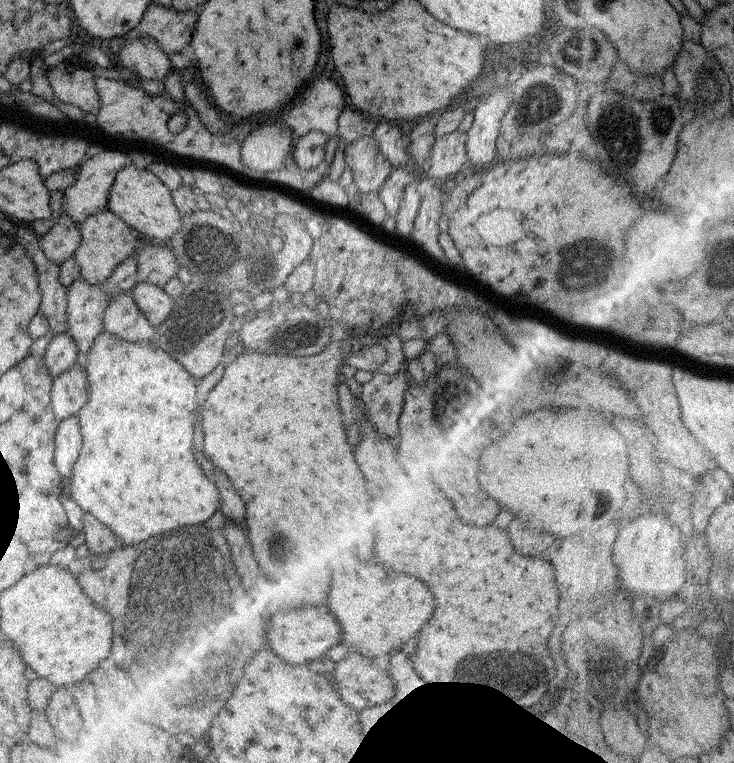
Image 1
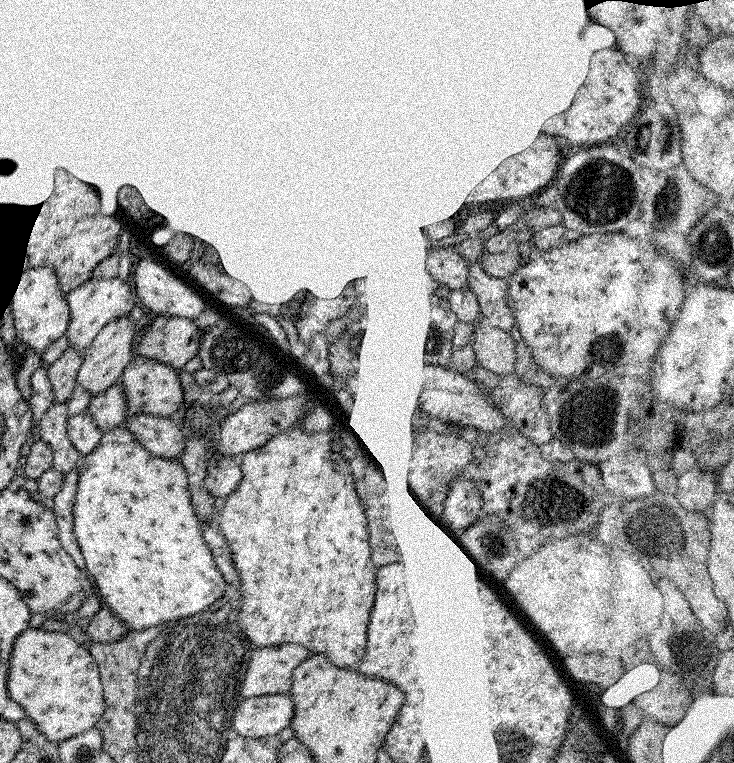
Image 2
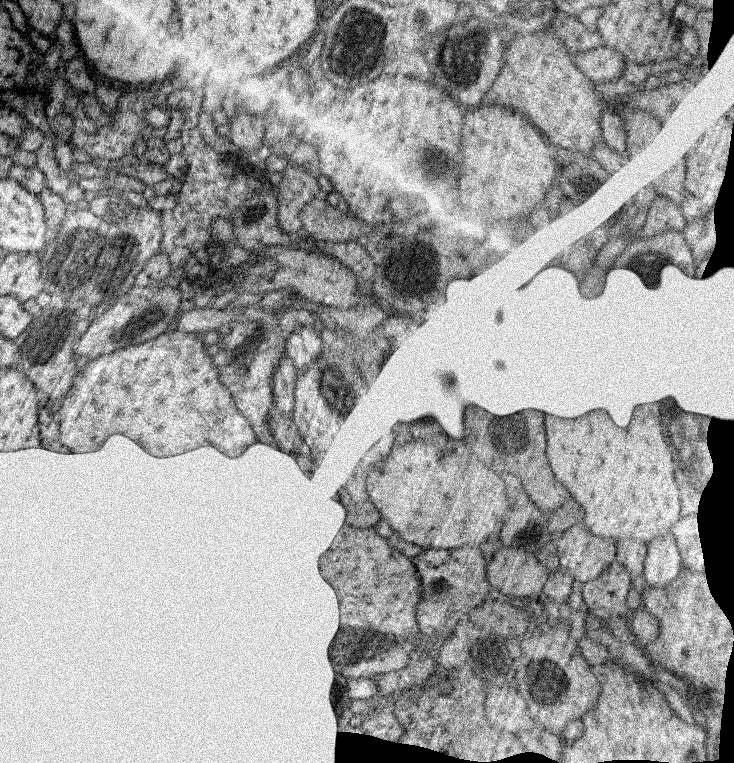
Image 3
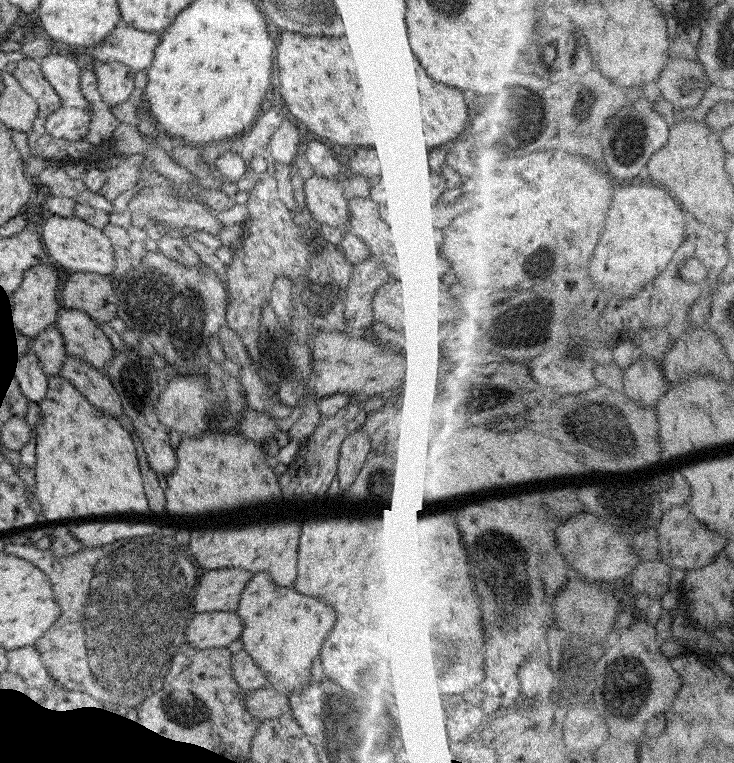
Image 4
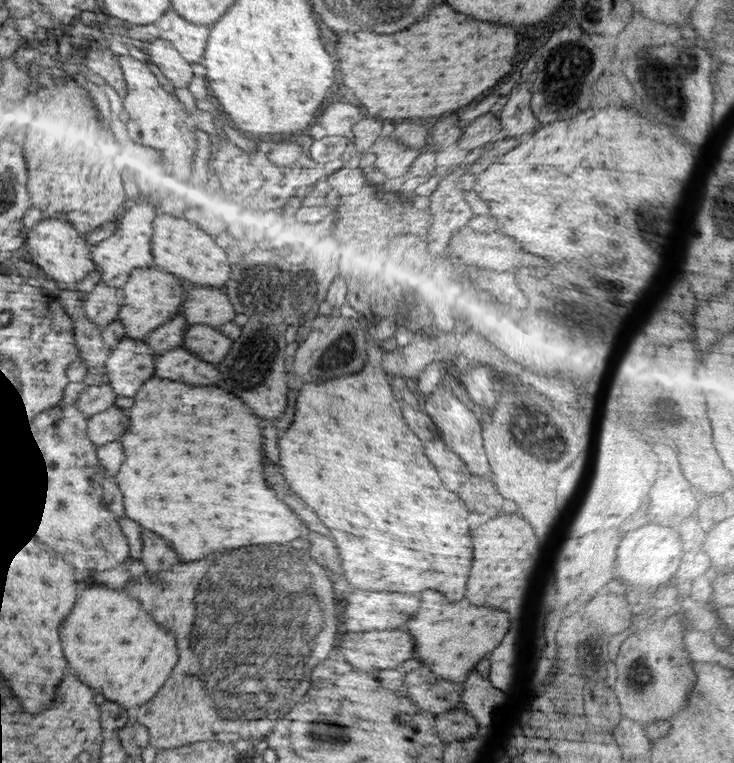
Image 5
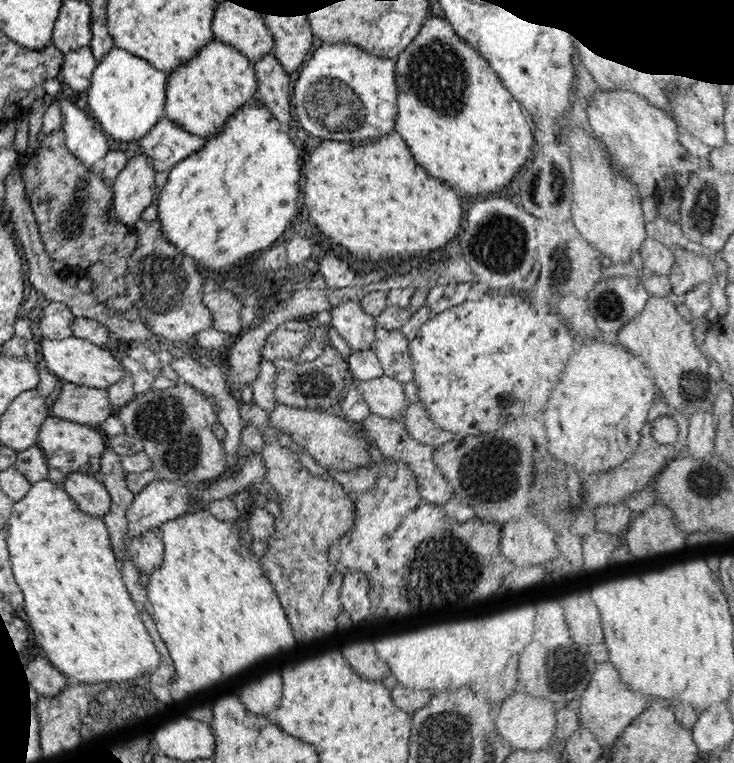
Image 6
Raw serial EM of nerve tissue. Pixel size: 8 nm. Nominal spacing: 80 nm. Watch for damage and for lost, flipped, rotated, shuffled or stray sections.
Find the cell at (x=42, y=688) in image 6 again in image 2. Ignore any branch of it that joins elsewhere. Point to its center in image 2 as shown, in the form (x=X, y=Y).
(x=104, y=626)

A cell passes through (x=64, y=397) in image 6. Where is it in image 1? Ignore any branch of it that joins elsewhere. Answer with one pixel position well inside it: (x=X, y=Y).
(x=155, y=265)

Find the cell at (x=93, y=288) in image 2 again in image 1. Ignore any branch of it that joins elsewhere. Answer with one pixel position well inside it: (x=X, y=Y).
(x=87, y=196)

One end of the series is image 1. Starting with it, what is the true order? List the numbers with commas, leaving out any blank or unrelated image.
1, 5, 3, 4, 2, 6

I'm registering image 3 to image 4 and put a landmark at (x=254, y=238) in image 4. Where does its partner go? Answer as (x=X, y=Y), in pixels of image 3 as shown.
(x=185, y=183)

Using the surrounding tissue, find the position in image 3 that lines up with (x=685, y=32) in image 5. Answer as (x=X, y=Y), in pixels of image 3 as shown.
(x=478, y=2)

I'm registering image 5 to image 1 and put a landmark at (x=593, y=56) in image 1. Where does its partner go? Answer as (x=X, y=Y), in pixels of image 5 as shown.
(x=612, y=6)

